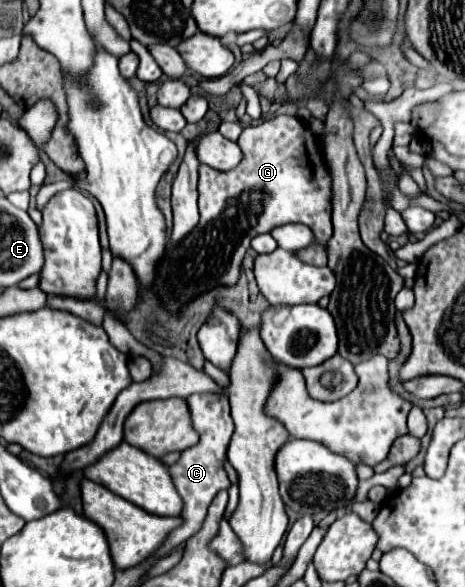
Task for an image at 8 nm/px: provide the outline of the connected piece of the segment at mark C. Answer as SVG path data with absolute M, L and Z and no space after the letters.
M192 394L192 396L188 396L188 398L186 398L186 402L188 402L188 406L190 406L190 414L192 414L194 426L196 426L196 430L198 430L198 434L200 434L200 442L198 442L196 446L192 446L192 448L184 450L184 452L182 452L182 456L180 456L180 460L168 468L168 470L172 472L172 480L176 482L176 490L180 490L180 496L184 498L184 514L182 514L182 518L184 518L184 526L180 526L180 530L176 530L176 534L172 534L172 546L168 546L168 550L170 550L170 548L174 548L174 546L178 546L180 542L186 542L188 538L192 538L192 536L194 536L194 534L202 528L202 524L204 524L204 518L206 518L206 512L208 512L208 506L210 506L212 498L216 496L216 492L218 492L218 490L226 490L226 488L230 486L230 480L228 480L228 476L226 476L226 472L224 472L226 448L228 448L228 442L230 442L230 436L232 436L232 430L234 430L234 424L232 424L232 418L230 418L230 408L228 408L228 396L226 396L226 394Z

